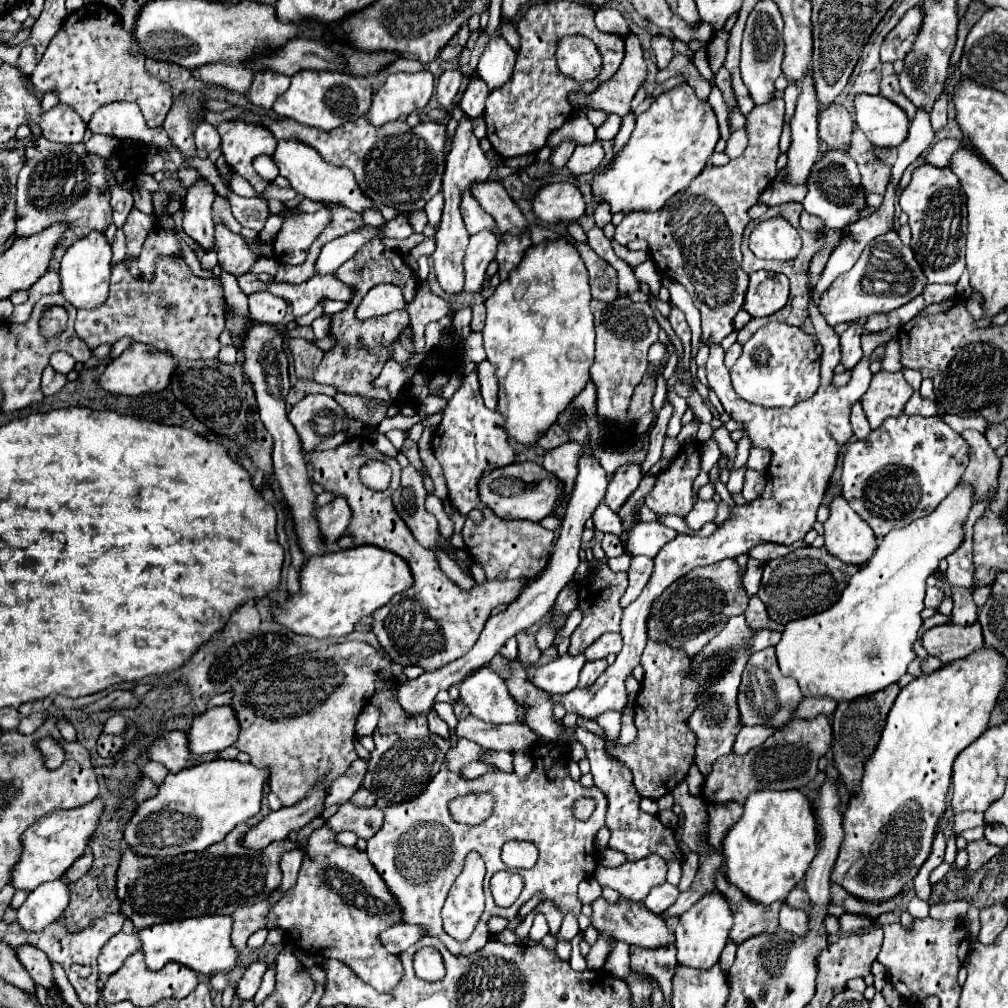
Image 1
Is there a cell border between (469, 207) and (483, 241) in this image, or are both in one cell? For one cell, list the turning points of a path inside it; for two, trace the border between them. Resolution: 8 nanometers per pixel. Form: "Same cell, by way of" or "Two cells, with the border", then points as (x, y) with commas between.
Two cells, with the border (471, 235), (477, 234), (482, 230), (488, 229), (493, 230), (497, 234), (497, 237), (500, 238)

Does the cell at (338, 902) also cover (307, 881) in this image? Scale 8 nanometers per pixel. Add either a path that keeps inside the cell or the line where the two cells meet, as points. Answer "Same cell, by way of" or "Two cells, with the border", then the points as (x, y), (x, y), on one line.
Same cell, by way of (303, 884)

